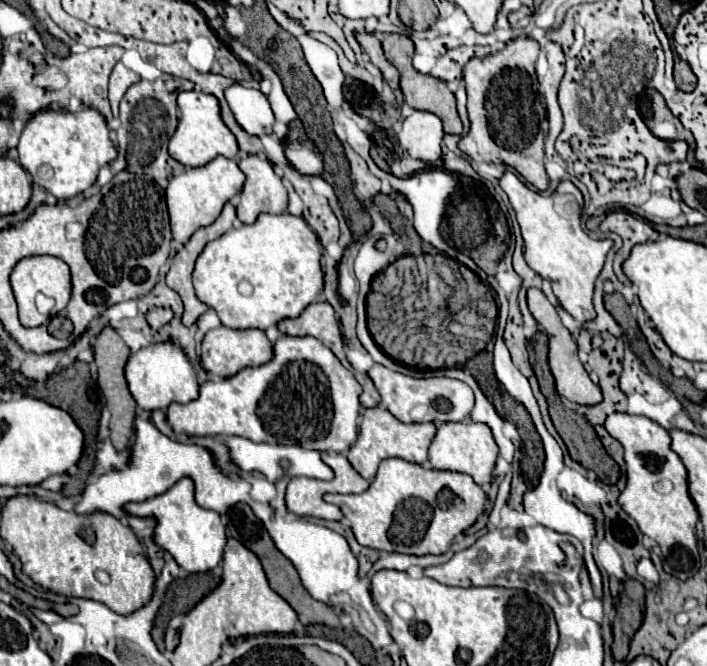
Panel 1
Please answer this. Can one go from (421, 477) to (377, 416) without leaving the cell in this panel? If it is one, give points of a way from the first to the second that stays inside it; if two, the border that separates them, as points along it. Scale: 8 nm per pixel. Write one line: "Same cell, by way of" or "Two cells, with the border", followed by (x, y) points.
Two cells, with the border (370, 482), (374, 480), (379, 464), (384, 459), (390, 457), (401, 457), (406, 461), (411, 461), (414, 463), (419, 463), (423, 466), (428, 466)

